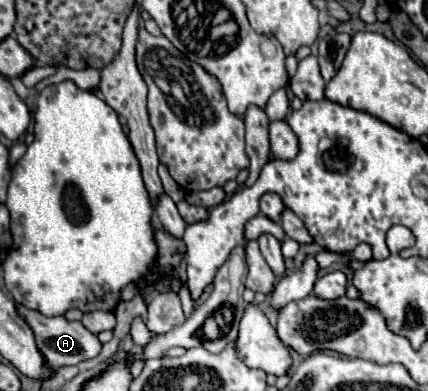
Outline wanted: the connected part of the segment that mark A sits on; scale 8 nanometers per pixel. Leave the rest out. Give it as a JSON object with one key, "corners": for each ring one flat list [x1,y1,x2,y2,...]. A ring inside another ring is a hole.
{"corners":[[16,305,16,313,26,321,26,325,32,329,36,345,40,349,40,353,46,359,46,367,56,369,60,365,76,365,80,361,92,359,100,353,102,343,98,341,96,335,92,335,80,321,68,321,64,315,56,315,56,317,46,317,40,311,28,309,24,305]]}

